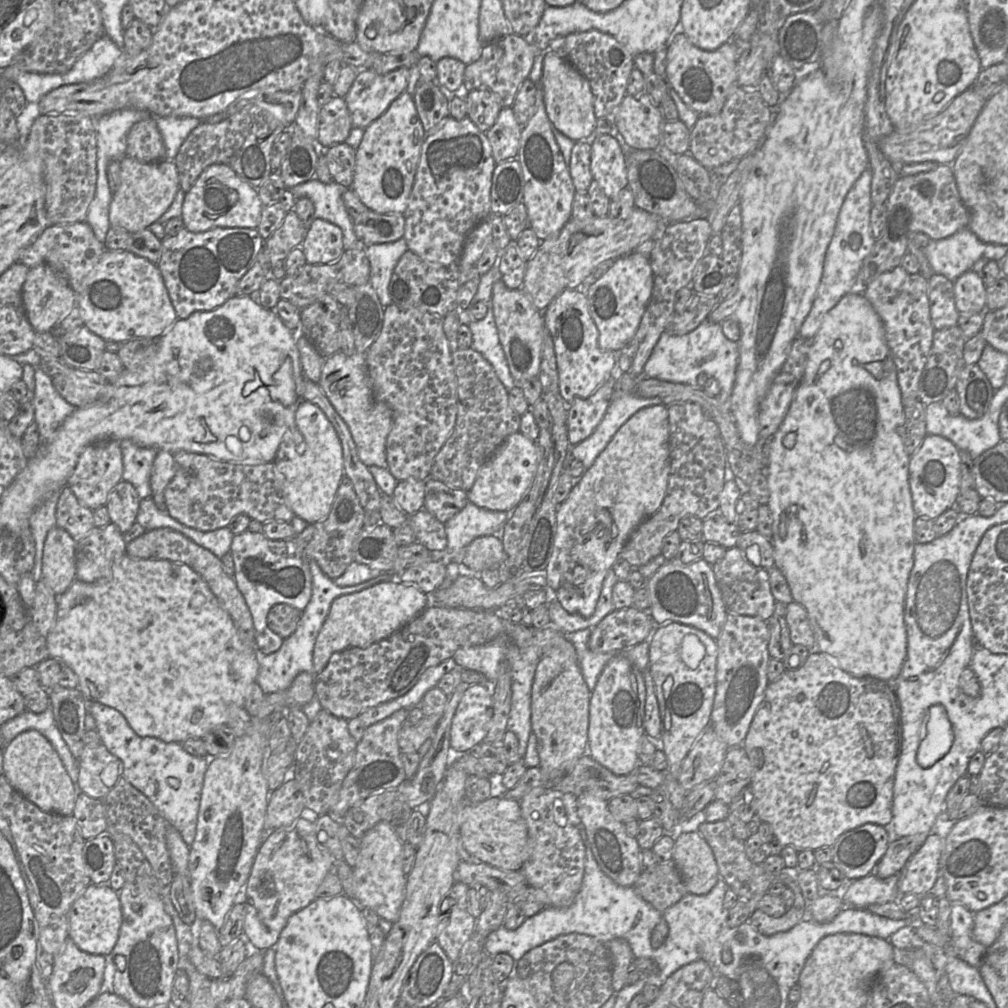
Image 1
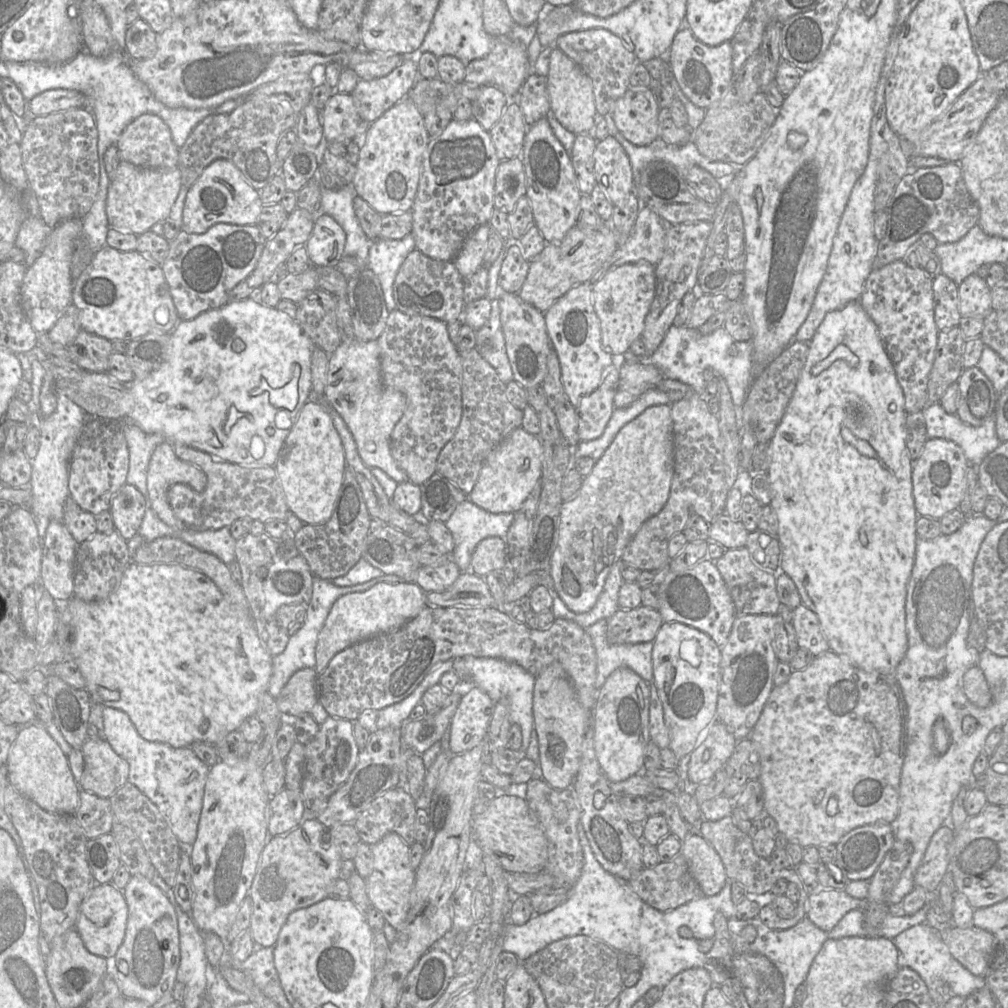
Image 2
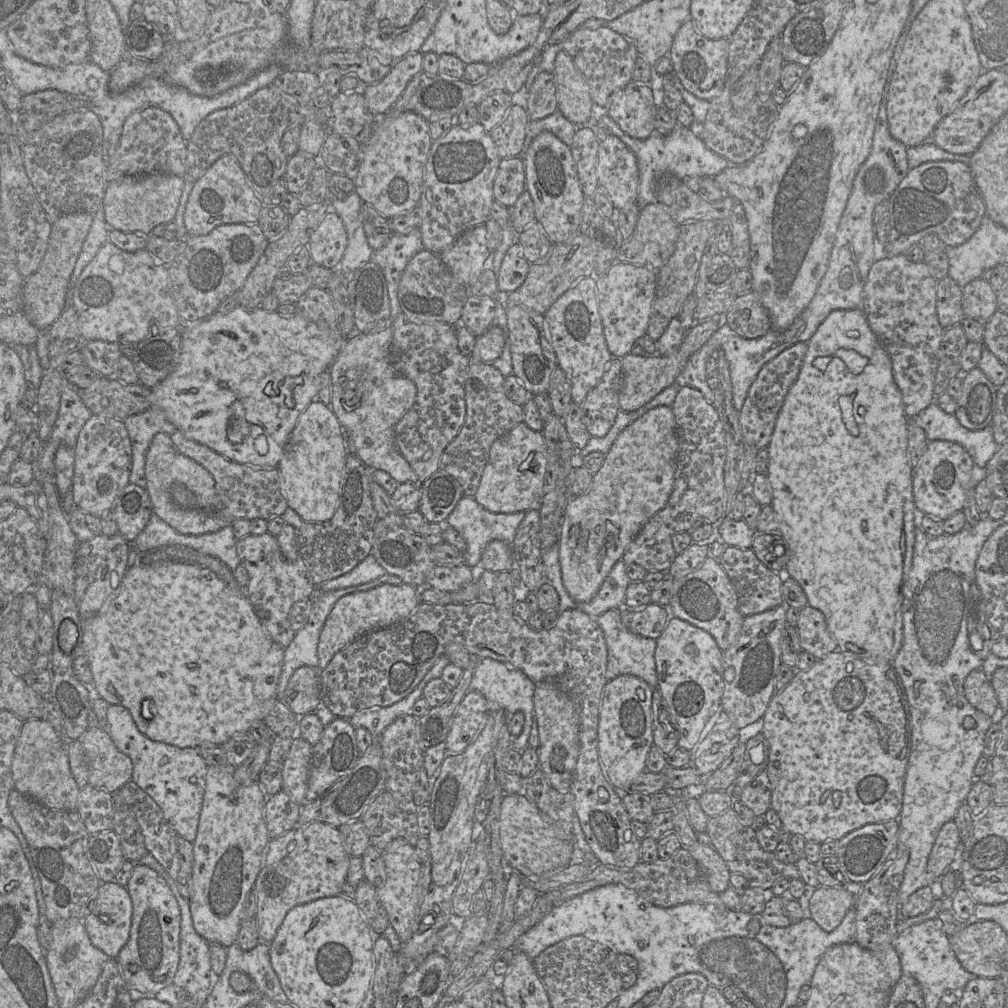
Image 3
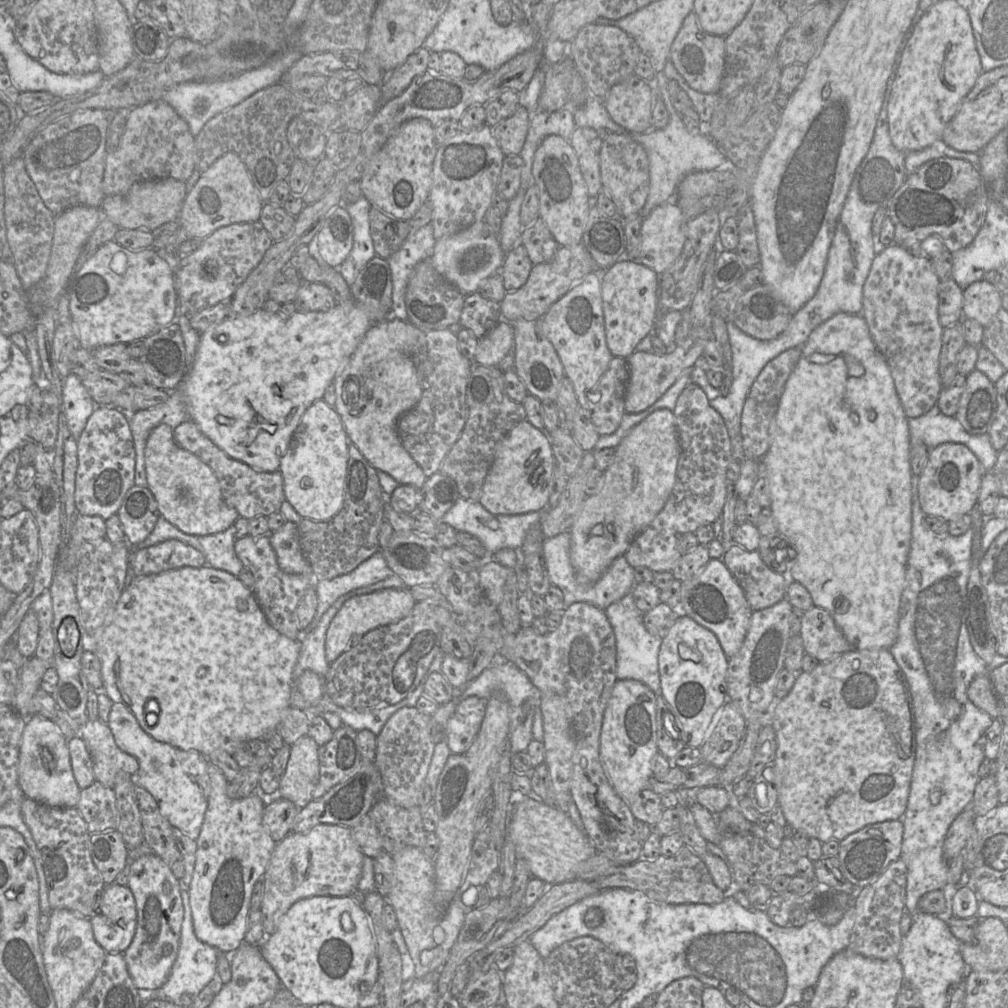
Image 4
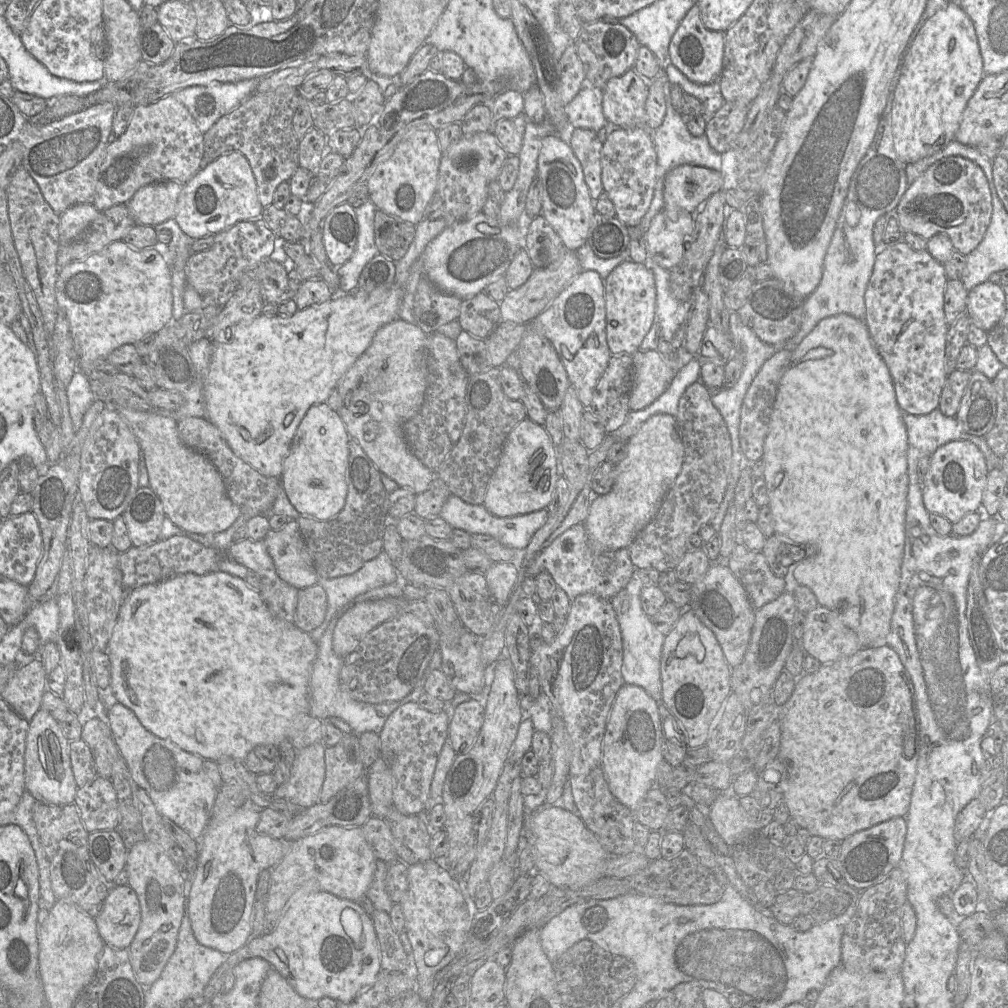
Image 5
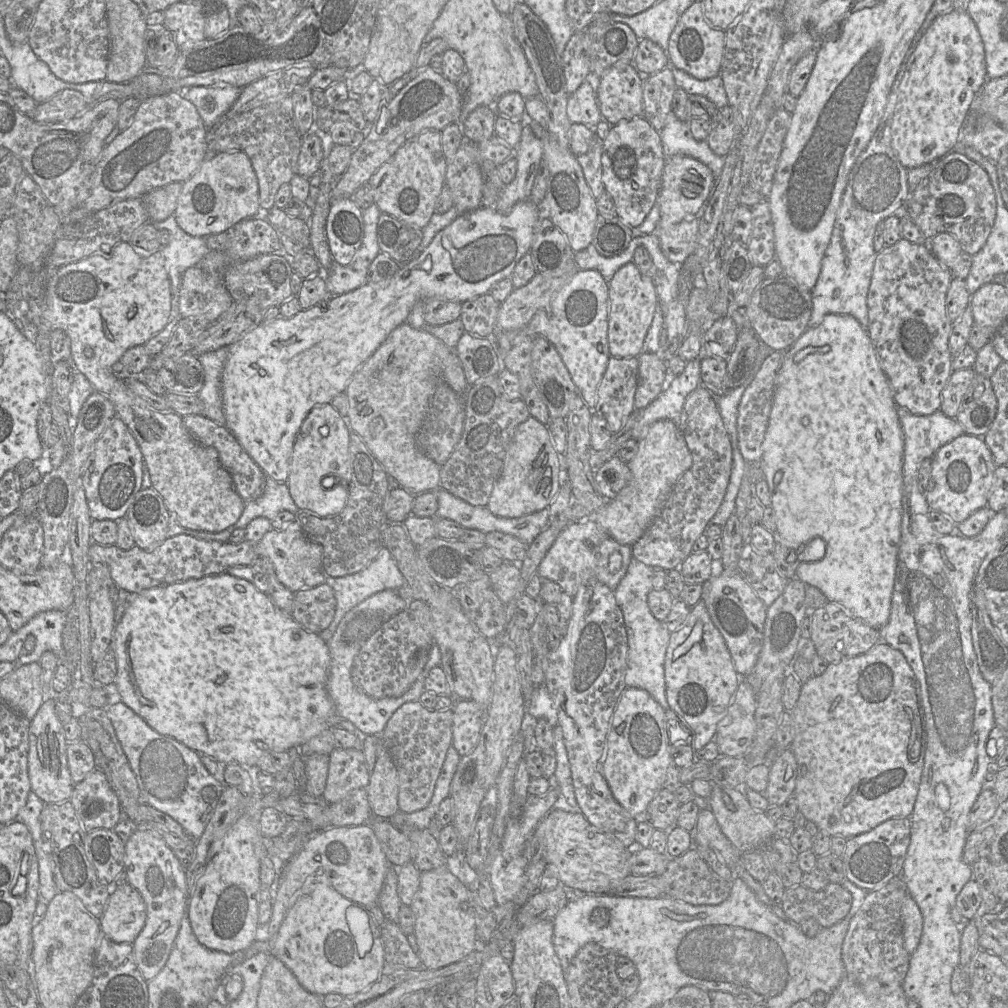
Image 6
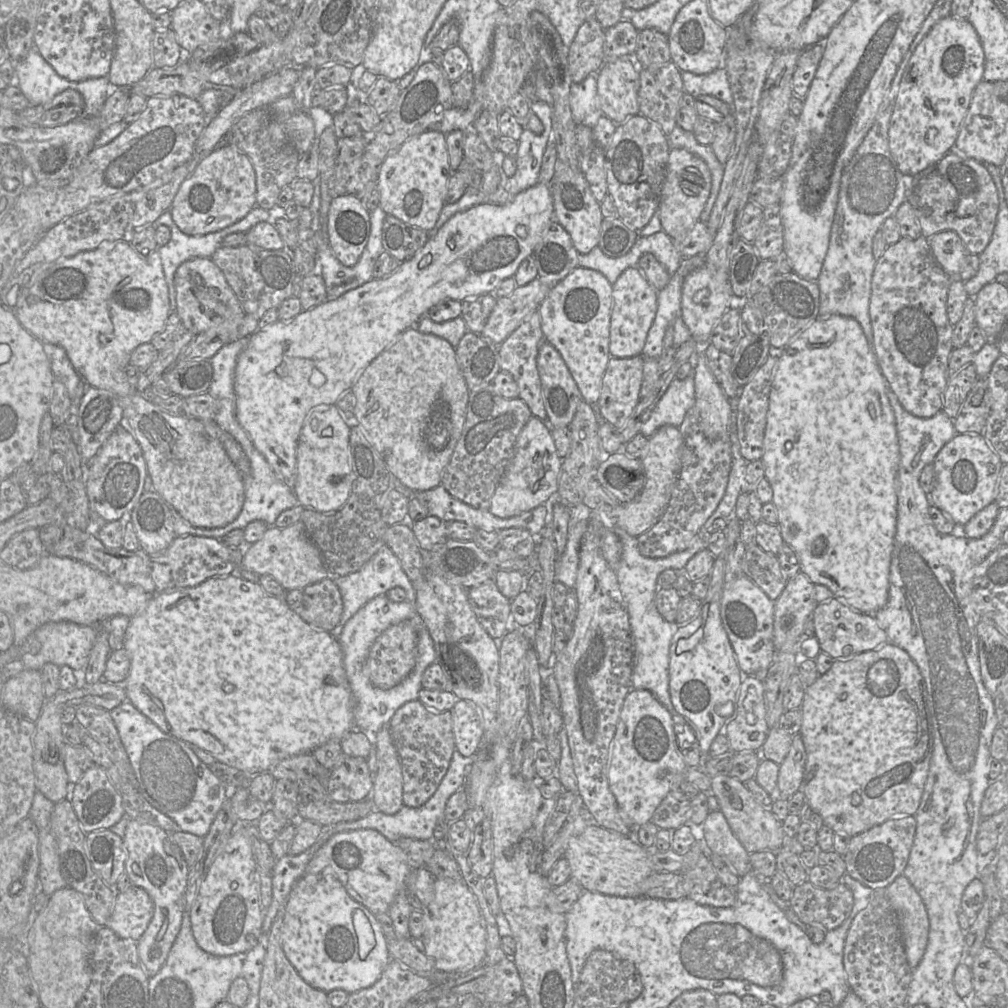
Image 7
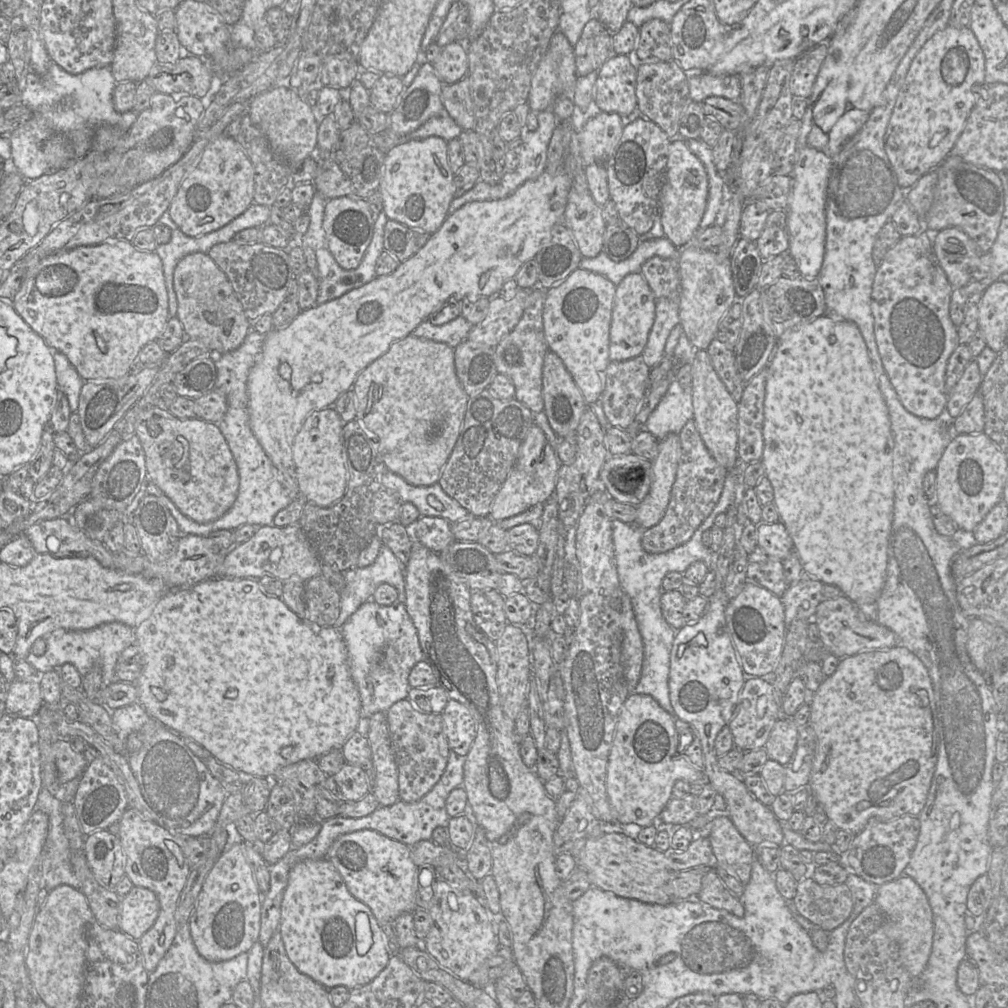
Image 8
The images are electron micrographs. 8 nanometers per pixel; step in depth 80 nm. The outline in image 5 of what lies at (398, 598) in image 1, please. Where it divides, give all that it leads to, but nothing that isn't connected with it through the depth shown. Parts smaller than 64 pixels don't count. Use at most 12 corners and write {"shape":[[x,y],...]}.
{"shape":[[405,599],[368,600],[351,606],[332,637],[339,657],[404,607]]}

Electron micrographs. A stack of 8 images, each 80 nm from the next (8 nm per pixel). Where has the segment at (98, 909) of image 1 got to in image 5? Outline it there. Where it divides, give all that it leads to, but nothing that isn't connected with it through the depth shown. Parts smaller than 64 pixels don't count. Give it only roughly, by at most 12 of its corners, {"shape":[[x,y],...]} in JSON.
{"shape":[[111,885],[94,919],[106,945],[129,949],[141,923],[136,892]]}

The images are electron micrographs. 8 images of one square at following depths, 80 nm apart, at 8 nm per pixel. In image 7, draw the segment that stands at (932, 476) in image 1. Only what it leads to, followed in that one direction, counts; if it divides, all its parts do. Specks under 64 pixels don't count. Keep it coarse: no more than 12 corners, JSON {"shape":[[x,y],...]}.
{"shape":[[956,433],[933,465],[931,505],[964,526],[995,501],[1003,463]]}

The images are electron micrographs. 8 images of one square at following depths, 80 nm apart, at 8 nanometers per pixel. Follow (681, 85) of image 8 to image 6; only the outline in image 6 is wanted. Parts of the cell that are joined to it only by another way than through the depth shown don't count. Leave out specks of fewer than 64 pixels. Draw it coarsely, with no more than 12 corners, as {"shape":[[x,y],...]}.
{"shape":[[670,66],[643,82],[643,117],[661,131],[677,85]]}

